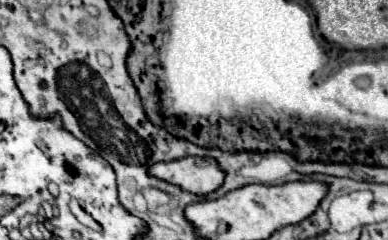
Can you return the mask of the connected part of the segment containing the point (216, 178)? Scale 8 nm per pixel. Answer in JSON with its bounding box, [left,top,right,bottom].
[149,156,225,196]

